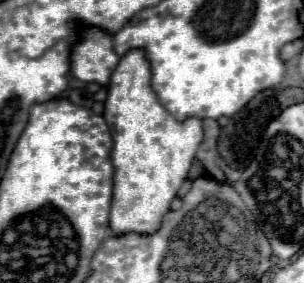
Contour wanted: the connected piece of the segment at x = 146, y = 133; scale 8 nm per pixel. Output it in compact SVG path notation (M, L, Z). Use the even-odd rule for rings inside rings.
M130 50L124 54L112 72L108 98L104 102L104 118L112 130L112 162L116 168L114 174L114 200L110 210L110 230L114 236L124 236L130 232L136 234L154 234L162 226L164 214L170 210L170 202L178 194L182 182L188 176L196 150L202 142L202 122L198 118L188 118L178 122L160 106L154 90L150 88L150 64L142 50Z

